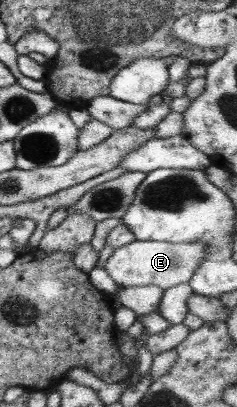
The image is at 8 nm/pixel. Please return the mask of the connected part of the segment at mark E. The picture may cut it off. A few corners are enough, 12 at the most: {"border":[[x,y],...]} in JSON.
{"border":[[134,239],[104,270],[122,287],[189,283],[201,242]]}

